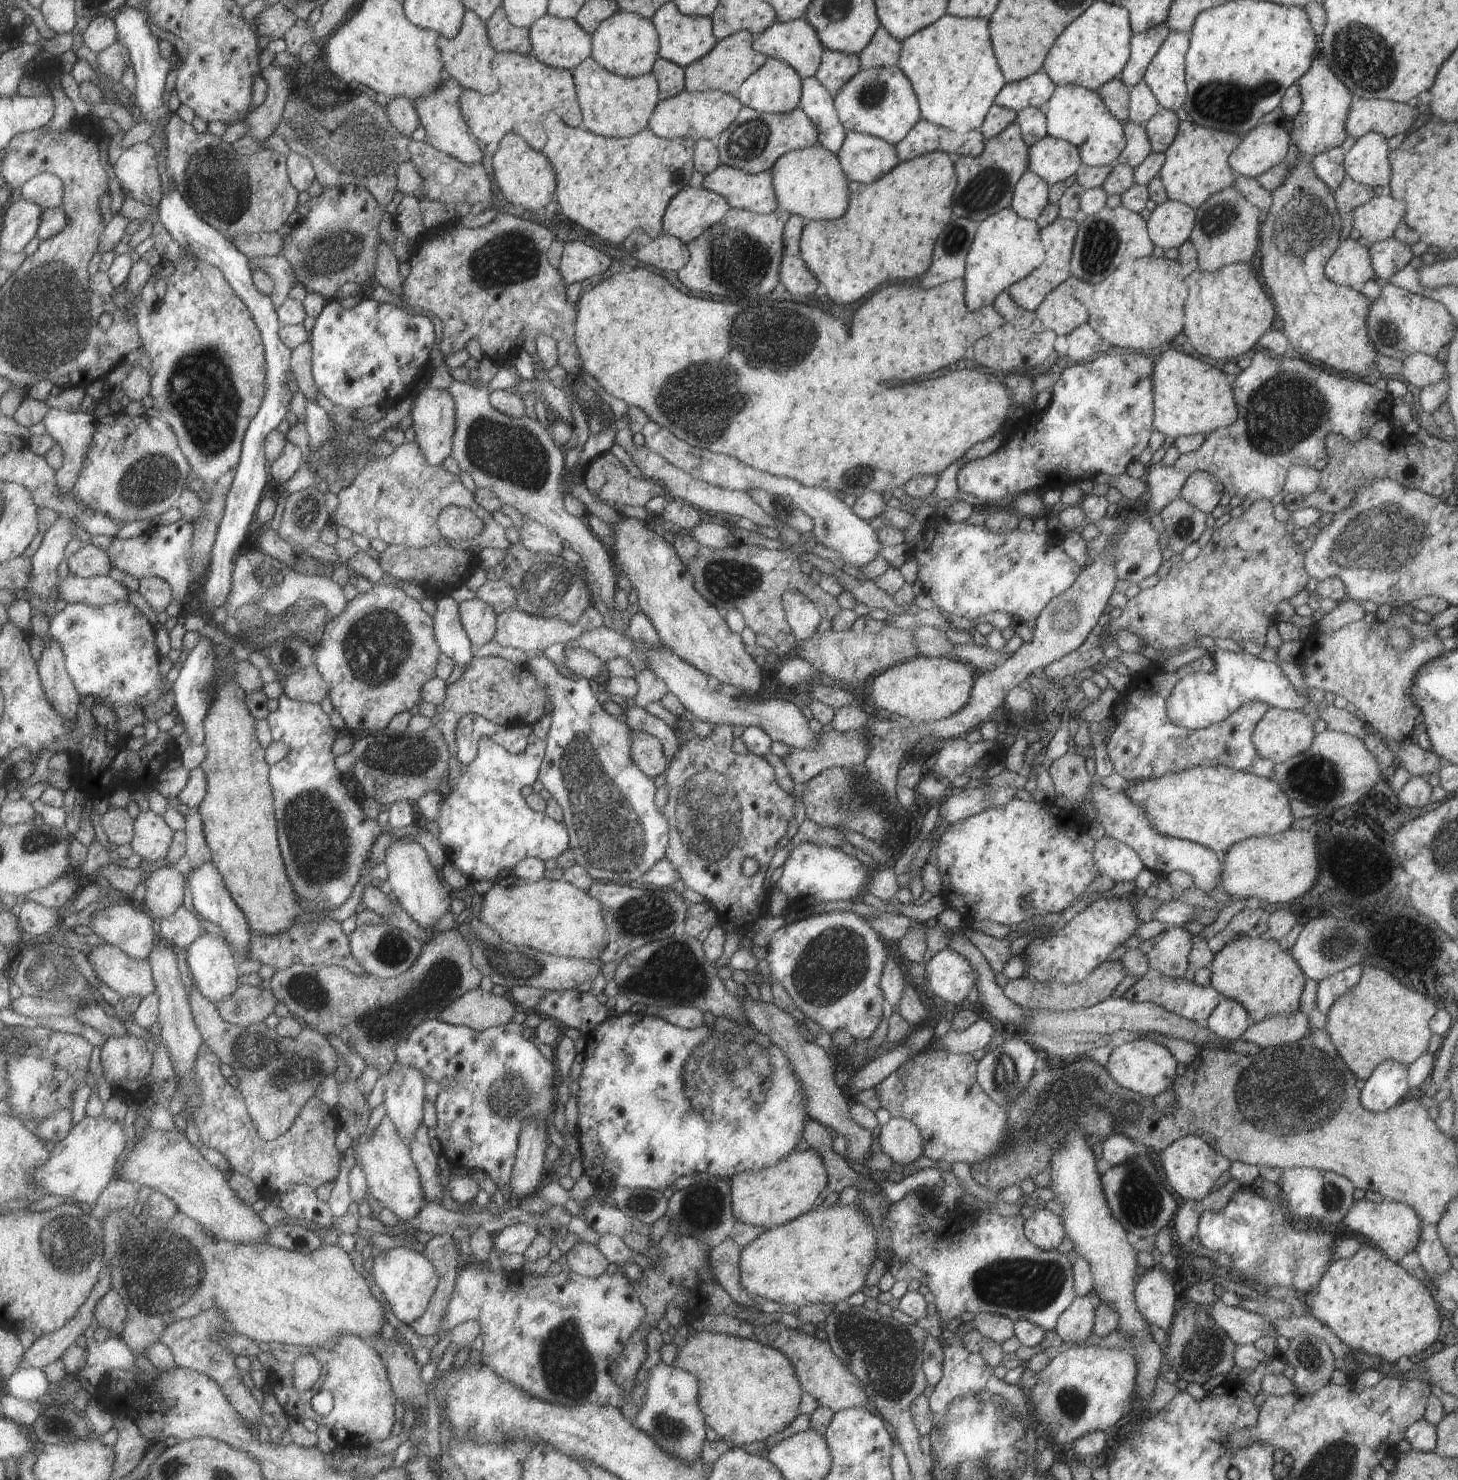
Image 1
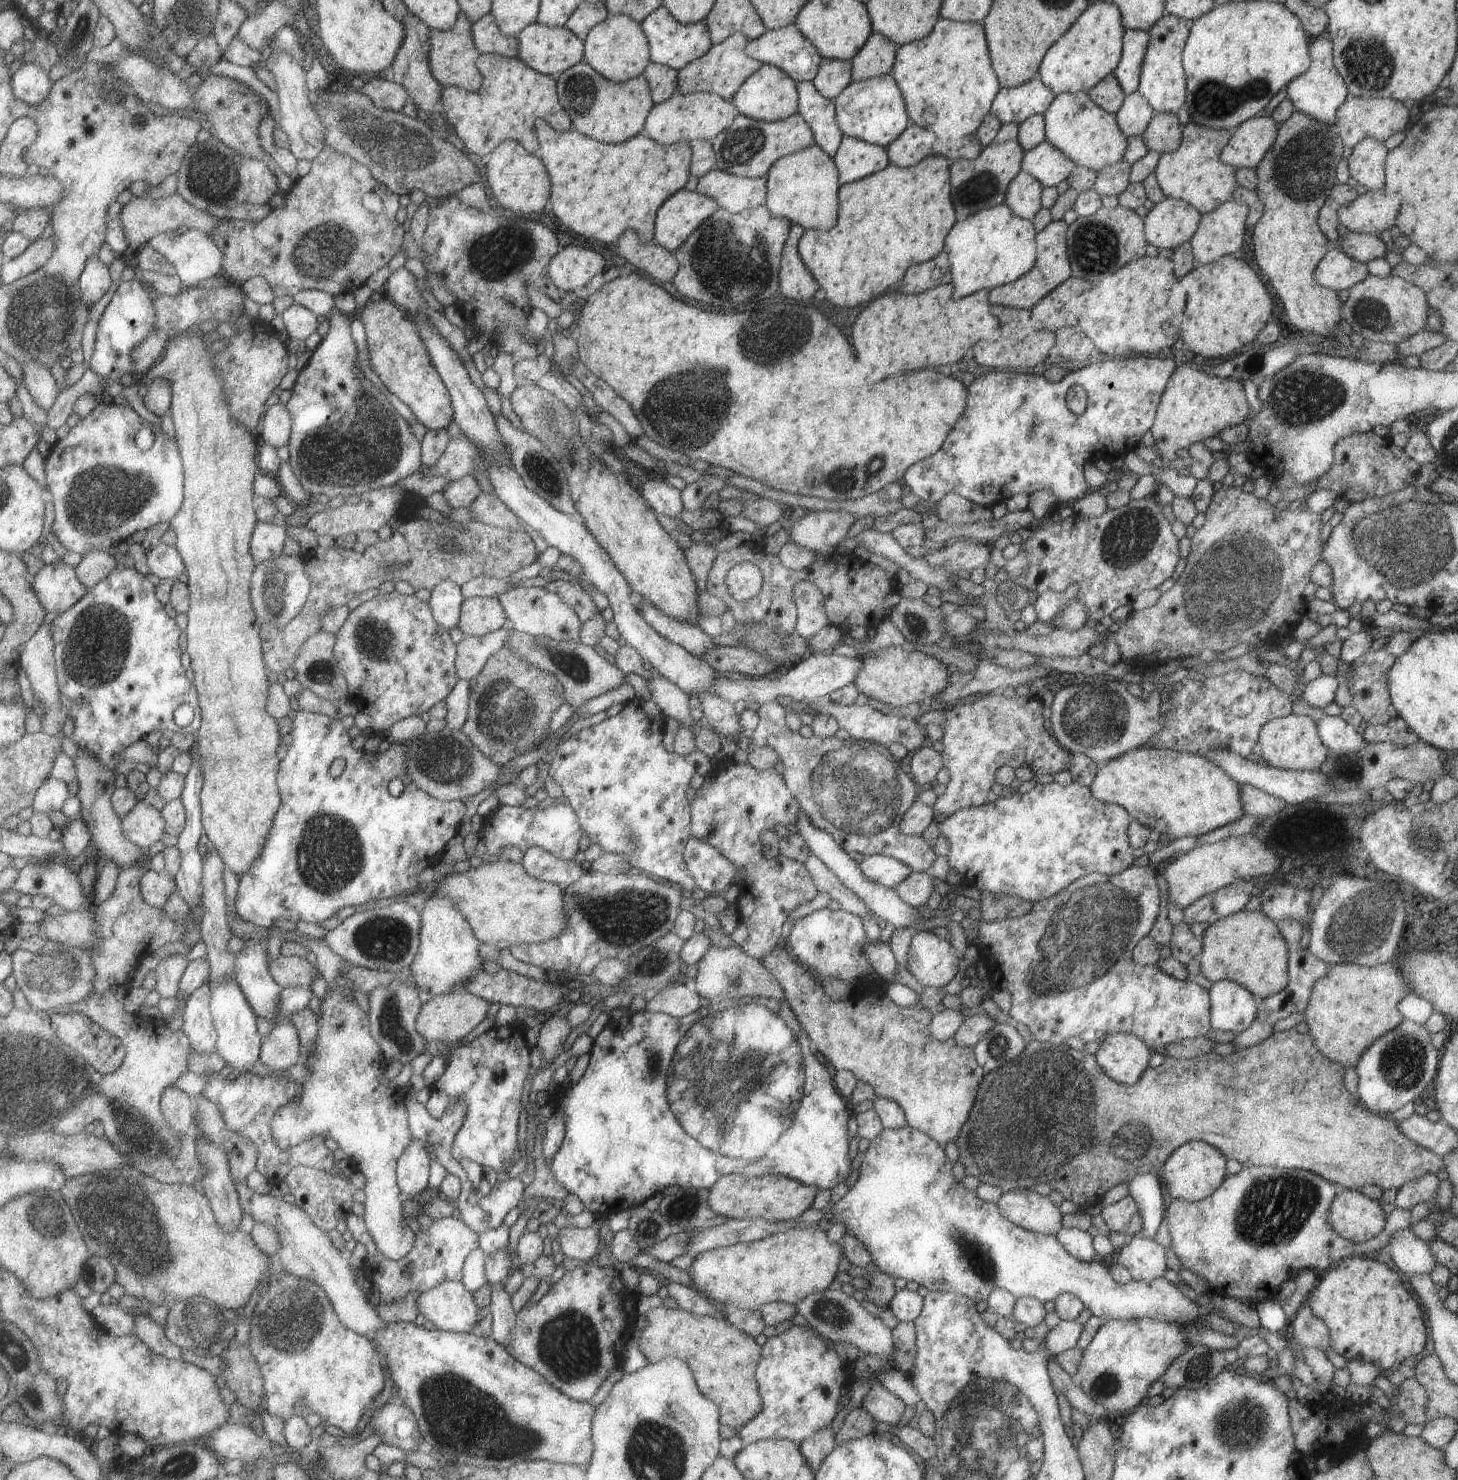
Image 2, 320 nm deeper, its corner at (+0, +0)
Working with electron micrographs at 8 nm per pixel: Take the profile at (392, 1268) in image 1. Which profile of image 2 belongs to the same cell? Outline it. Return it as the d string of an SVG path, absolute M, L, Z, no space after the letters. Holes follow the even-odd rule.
M443 1281L436 1287L417 1294L416 1307L418 1313L429 1320L435 1328L452 1333L469 1333L472 1328L482 1326L477 1321L477 1310L479 1309L470 1293L461 1281Z

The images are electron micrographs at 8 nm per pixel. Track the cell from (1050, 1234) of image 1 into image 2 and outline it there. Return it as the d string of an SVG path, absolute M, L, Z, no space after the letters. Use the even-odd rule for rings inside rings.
M1033 1188L1004 1191L995 1204L1003 1218L1023 1230L1055 1236L1062 1227L1060 1210Z

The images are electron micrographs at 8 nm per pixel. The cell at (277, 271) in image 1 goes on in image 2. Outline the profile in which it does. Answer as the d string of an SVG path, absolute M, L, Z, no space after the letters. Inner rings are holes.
M188 229L185 233L167 231L156 234L147 244L156 248L165 258L177 267L184 288L199 286L199 282L221 273L222 252L215 246L211 234L199 229Z

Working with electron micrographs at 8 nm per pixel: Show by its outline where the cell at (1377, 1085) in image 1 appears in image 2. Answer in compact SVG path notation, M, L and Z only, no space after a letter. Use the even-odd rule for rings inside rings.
M1402 1018L1397 1026L1362 1050L1354 1066L1357 1074L1356 1092L1369 1111L1395 1112L1407 1102L1412 1102L1430 1081L1434 1081L1440 1056L1431 1045L1430 1035L1423 1026Z

